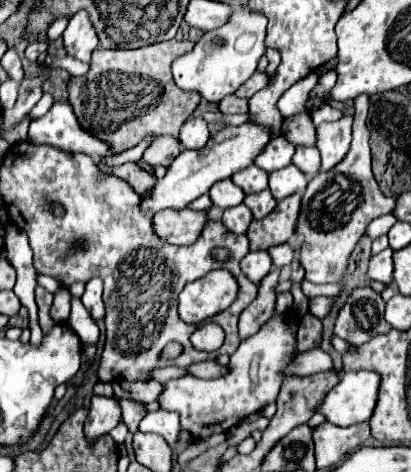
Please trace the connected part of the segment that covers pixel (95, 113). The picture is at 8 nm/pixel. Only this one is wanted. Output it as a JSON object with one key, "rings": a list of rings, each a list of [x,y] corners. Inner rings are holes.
{"rings":[[[164,41],[142,49],[96,49],[92,53],[90,71],[82,77],[70,77],[68,97],[78,123],[96,139],[108,143],[112,153],[122,153],[138,145],[146,135],[172,135],[176,137],[186,119],[192,117],[200,103],[196,91],[184,91],[176,87],[170,65],[176,57],[188,53],[194,47],[192,41]]]}

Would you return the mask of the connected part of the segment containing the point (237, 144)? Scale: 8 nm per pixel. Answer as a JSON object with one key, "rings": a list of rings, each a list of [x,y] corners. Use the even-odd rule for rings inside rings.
{"rings":[[[248,121],[244,125],[226,125],[222,131],[210,135],[208,143],[198,151],[190,151],[184,149],[168,167],[166,175],[162,179],[156,181],[156,185],[146,191],[140,199],[140,211],[142,213],[160,213],[164,209],[174,209],[180,211],[184,207],[188,207],[194,199],[198,199],[200,195],[208,193],[208,189],[222,179],[230,179],[236,171],[242,171],[246,167],[250,167],[254,163],[254,159],[260,155],[260,151],[264,151],[264,147],[270,143],[272,139],[272,129],[264,127],[256,121]]]}

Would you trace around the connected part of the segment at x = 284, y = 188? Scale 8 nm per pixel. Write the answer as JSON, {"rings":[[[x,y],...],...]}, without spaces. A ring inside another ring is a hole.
{"rings":[[[288,165],[284,169],[270,173],[270,191],[272,191],[274,199],[278,199],[278,201],[288,195],[294,195],[294,193],[304,193],[306,185],[308,185],[306,177],[294,165]]]}

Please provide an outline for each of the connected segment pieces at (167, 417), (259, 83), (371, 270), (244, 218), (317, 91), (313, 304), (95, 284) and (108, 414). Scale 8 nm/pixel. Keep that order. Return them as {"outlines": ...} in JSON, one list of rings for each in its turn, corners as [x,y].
{"outlines":[[[[156,411],[156,413],[148,413],[142,423],[140,423],[140,431],[142,433],[158,433],[166,439],[166,443],[170,447],[174,447],[178,443],[178,435],[180,435],[180,421],[178,415],[172,411]]],[[[256,71],[256,73],[236,91],[236,95],[250,99],[250,97],[252,97],[256,91],[260,91],[264,85],[266,85],[266,75],[260,73],[260,71]]],[[[384,249],[378,255],[370,257],[370,265],[368,265],[368,277],[372,281],[384,283],[388,285],[392,281],[392,249]]],[[[244,203],[238,205],[238,207],[226,209],[224,215],[222,215],[222,223],[224,223],[230,231],[234,231],[236,235],[238,235],[238,233],[246,233],[250,221],[252,221],[252,213],[248,211],[248,207],[246,207]]],[[[328,71],[324,77],[320,77],[312,95],[328,95],[328,91],[334,87],[334,83],[336,83],[336,71]]],[[[314,297],[314,299],[310,299],[308,311],[310,311],[310,315],[314,315],[318,319],[324,319],[330,311],[330,305],[332,305],[330,297]]],[[[94,277],[86,283],[86,291],[82,295],[82,303],[92,315],[94,321],[100,321],[104,317],[104,303],[102,303],[102,279]]],[[[92,397],[90,413],[84,425],[84,433],[90,441],[98,439],[100,435],[112,431],[122,421],[122,409],[116,397]]]]}

